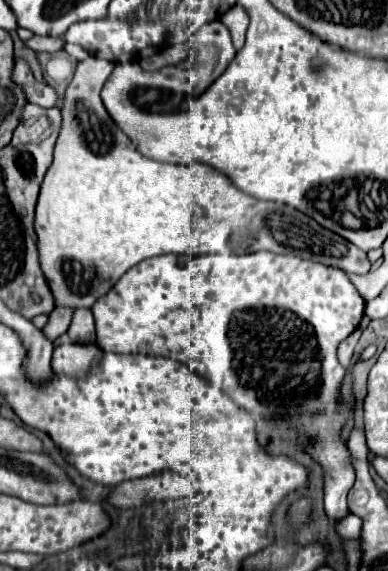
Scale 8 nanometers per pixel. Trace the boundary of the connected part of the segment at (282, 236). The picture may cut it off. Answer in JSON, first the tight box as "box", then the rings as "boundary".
{"box":[34,57,370,309],"boundary":[[[88,57],[78,63],[74,79],[62,97],[62,125],[54,145],[54,161],[40,187],[34,221],[38,237],[36,247],[40,253],[42,273],[56,305],[90,309],[96,299],[106,295],[130,267],[162,253],[200,257],[211,254],[250,255],[260,249],[268,249],[272,253],[296,253],[302,257],[322,255],[322,263],[340,267],[346,273],[368,273],[370,261],[362,249],[324,229],[312,217],[292,209],[290,205],[248,197],[238,191],[226,175],[204,163],[168,165],[140,155],[134,143],[120,131],[102,105],[100,89],[110,71],[112,63],[106,59]]]}

